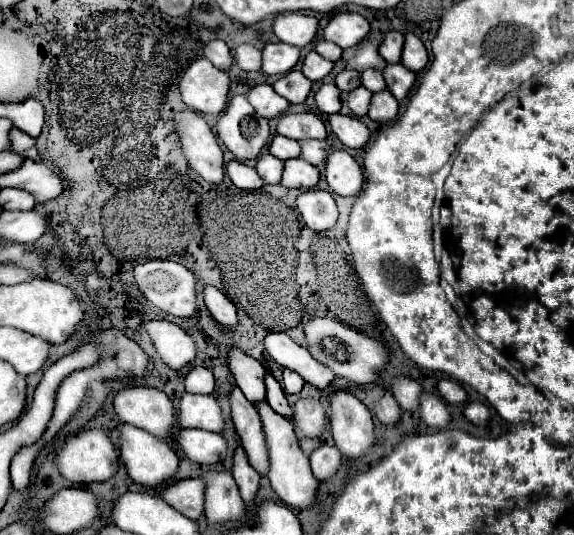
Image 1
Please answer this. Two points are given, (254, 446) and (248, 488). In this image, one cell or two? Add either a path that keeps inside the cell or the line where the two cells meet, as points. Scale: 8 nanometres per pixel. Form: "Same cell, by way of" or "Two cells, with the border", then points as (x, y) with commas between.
Two cells, with the border (239, 438), (247, 453), (249, 462), (255, 470), (260, 472), (260, 475)

